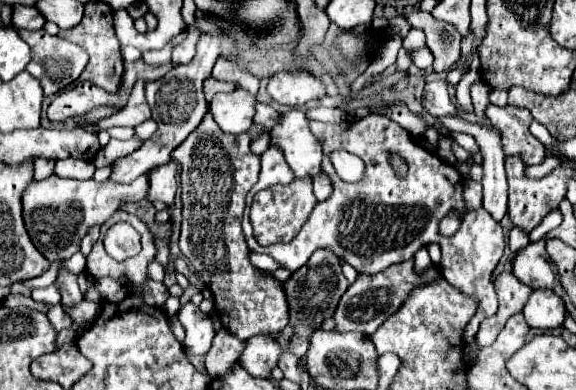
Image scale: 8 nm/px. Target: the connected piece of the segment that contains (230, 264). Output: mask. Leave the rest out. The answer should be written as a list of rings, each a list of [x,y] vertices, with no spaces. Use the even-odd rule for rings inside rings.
[[[208,111],[196,131],[172,151],[172,161],[184,169],[184,195],[190,197],[198,187],[198,209],[184,209],[182,233],[188,235],[180,235],[180,251],[210,289],[224,329],[240,339],[282,331],[290,317],[284,283],[250,263],[250,249],[242,233],[246,195],[258,181],[260,167],[258,155],[250,151],[250,139],[224,133]]]

